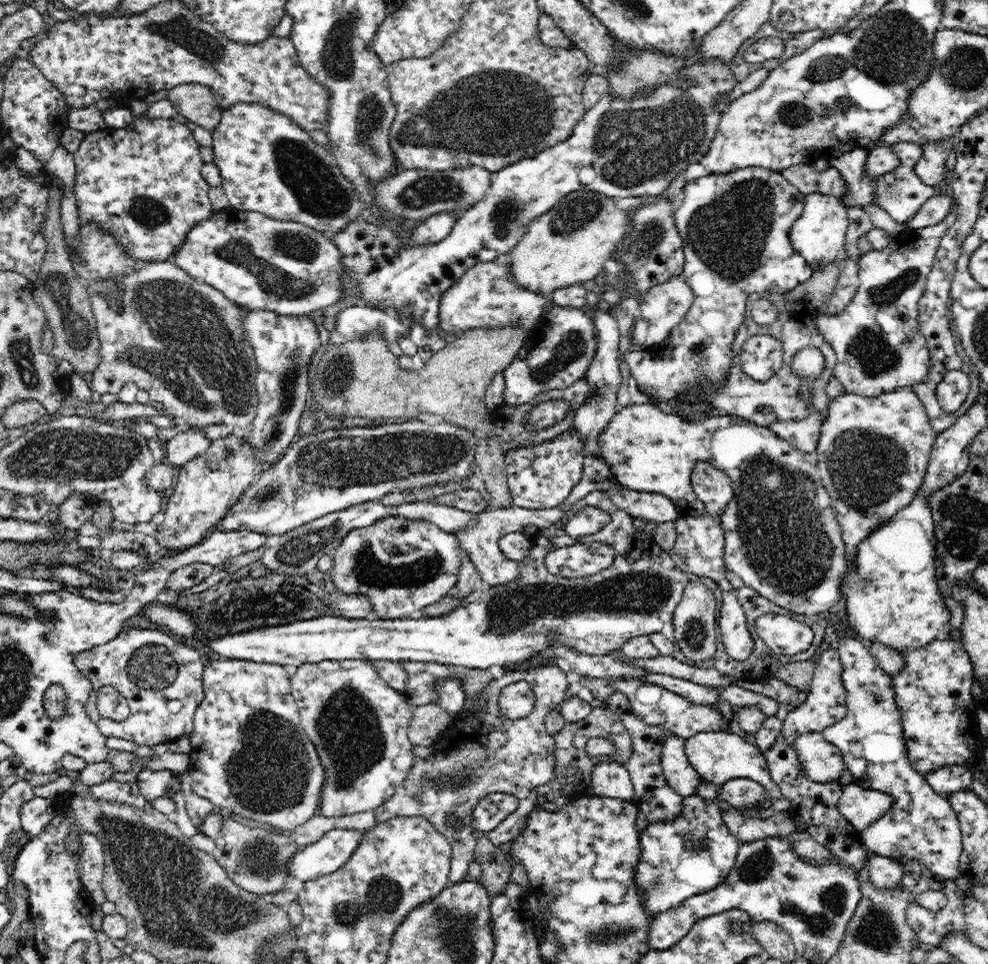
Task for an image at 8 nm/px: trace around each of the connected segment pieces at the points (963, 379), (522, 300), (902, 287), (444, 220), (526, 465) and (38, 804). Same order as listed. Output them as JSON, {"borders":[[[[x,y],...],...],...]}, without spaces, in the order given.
{"borders":[[[[952,370],[944,375],[942,382],[936,384],[936,398],[945,412],[956,412],[970,392],[970,377],[960,370]]],[[[504,258],[479,263],[446,290],[439,309],[439,326],[453,334],[471,329],[525,329],[531,332],[544,316],[548,297],[518,287],[509,276]]],[[[955,205],[947,217],[936,224],[923,229],[907,228],[882,250],[872,249],[859,257],[859,288],[852,301],[840,315],[832,316],[815,313],[818,333],[835,351],[837,362],[835,377],[845,388],[845,392],[858,397],[879,397],[892,393],[896,388],[911,387],[925,381],[932,358],[916,358],[916,334],[919,332],[918,302],[924,294],[927,276],[932,270],[938,247],[949,226],[956,220]]],[[[450,211],[433,214],[415,228],[408,239],[408,245],[440,242],[450,234],[450,230],[452,230],[458,216],[460,214]]],[[[569,427],[554,441],[504,452],[508,486],[515,506],[530,510],[559,507],[568,498],[573,486],[576,486],[581,479],[582,449],[582,439]]],[[[32,798],[22,806],[21,812],[22,831],[34,835],[40,835],[46,825],[59,816],[59,811],[54,806],[54,800],[50,798]]]]}

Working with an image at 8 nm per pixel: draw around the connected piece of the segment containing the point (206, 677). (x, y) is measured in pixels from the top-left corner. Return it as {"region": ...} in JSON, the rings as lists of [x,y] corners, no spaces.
{"region":[[[213,658],[206,661],[202,684],[204,700],[196,709],[193,730],[189,734],[192,748],[188,770],[192,772],[193,793],[210,800],[225,814],[281,831],[292,832],[319,814],[327,776],[314,743],[301,725],[284,667],[276,663]]]}

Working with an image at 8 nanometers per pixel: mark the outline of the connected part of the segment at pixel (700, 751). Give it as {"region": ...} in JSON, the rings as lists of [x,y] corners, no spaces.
{"region":[[[700,731],[685,741],[685,756],[690,765],[704,782],[716,786],[718,794],[720,789],[736,778],[748,778],[758,782],[768,789],[770,802],[774,802],[774,813],[789,813],[791,803],[782,795],[780,788],[772,780],[764,753],[754,743],[747,742],[745,737],[727,731]]]}

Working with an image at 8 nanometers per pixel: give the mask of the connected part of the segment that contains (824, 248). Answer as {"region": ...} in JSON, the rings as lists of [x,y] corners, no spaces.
{"region":[[[811,192],[805,195],[803,211],[794,222],[791,230],[791,243],[795,251],[803,255],[815,272],[832,263],[844,251],[845,236],[849,225],[848,208],[840,203],[838,197]]]}

